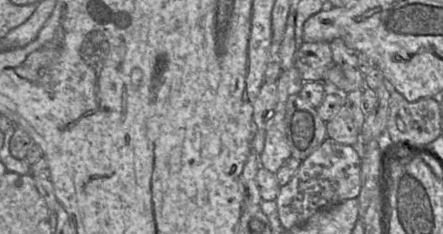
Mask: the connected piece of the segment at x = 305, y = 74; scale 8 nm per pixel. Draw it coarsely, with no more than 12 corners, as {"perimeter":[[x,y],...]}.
{"perimeter":[[304,42],[295,67],[306,81],[324,81],[335,65],[328,42]]}

